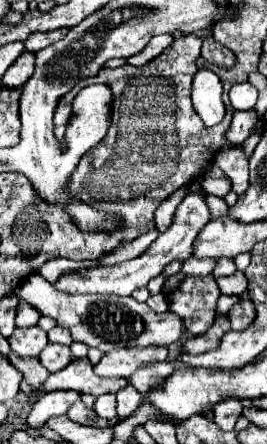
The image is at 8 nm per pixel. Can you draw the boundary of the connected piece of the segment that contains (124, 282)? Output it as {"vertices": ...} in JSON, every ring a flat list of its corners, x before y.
{"vertices":[[190,192,176,210,172,226,158,236,158,240,140,256,122,264,114,266,100,266,100,268,82,268,76,272,62,274,54,284,56,290,66,294,116,294,116,296,130,296,136,288,144,288,154,276,158,276,164,266,172,260,186,260,192,256,192,242,196,234,208,224,210,210,206,206,206,198,202,192]]}

